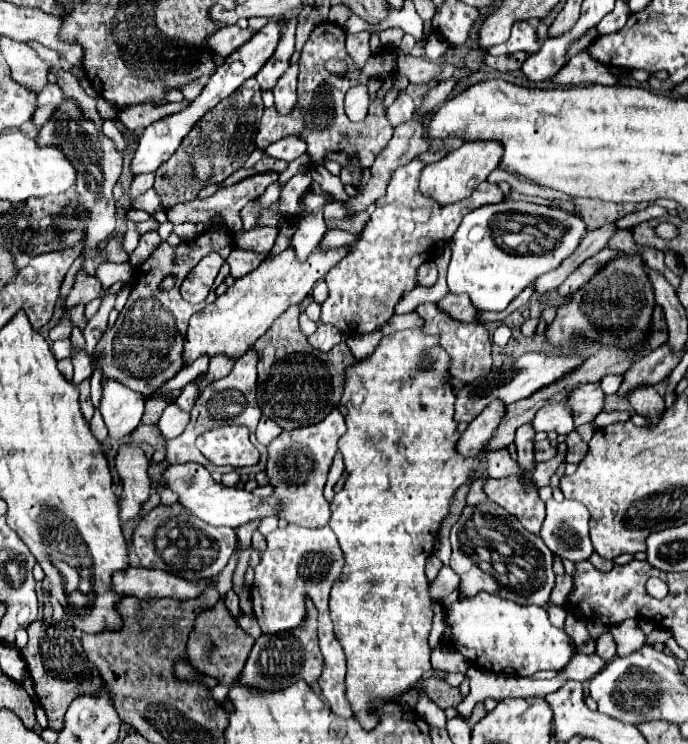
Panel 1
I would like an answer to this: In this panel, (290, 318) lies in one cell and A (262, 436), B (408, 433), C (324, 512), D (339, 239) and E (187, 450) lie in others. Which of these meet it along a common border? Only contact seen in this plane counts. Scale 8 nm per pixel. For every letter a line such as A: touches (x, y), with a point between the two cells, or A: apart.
A: touches (273, 420)
B: touches (345, 380)
C: touches (311, 424)
D: apart
E: touches (257, 380)

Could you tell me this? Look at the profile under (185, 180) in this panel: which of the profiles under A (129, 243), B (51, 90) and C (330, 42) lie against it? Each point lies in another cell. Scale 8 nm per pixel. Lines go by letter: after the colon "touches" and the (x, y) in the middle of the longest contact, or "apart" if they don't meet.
A: apart
B: apart
C: touches (257, 128)

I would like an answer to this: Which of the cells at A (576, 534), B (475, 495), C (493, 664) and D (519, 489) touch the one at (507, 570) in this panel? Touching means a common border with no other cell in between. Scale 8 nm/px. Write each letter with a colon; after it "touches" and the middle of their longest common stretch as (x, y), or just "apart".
A: touches (546, 546)
B: touches (475, 504)
C: touches (506, 598)
D: touches (514, 516)

